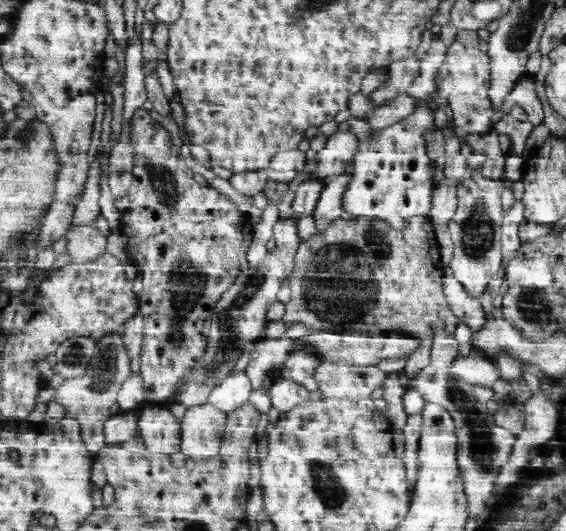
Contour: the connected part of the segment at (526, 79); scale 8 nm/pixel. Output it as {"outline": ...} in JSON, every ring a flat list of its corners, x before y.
{"outline":[[526,70,520,78,514,82,511,94,507,94,503,100,502,113,507,114,514,105,521,106,528,114,528,118,536,126,543,122,542,99,538,95,538,78,532,72]]}

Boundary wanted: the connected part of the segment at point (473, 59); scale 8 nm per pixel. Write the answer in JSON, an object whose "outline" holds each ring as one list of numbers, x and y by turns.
{"outline":[[454,38,445,47,444,60,439,62,439,66,433,76,433,89,425,96,412,95,406,93,392,100,388,106,378,108,376,118,370,120,372,128,381,129,389,127,394,123,416,116,420,110,425,114,436,114,450,110,453,114,453,121,460,126,464,134,488,134,496,131,496,124,500,119,499,111,496,110,496,101,492,97,492,86,494,86,494,75,492,75,492,65,486,50,478,48,466,48,463,42]]}

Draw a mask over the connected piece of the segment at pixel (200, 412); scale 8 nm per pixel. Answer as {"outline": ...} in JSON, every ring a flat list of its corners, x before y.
{"outline":[[208,402,188,406,178,422,181,452,192,464,203,464,204,458,214,457,219,452,226,418,226,412]]}

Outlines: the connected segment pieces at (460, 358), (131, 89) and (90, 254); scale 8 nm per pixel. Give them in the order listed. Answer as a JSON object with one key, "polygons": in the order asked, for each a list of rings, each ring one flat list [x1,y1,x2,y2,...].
{"polygons":[[[460,351,451,358,446,370,470,386,480,385,492,388,492,384,500,377,500,371,492,365,491,360,464,356]],[[132,40,132,47,125,58,126,98,123,104,123,121,134,116,135,111,146,104,147,90,145,87,146,70,142,56,142,40]],[[94,224,74,226,64,233,66,238,66,267,96,262,107,252,107,237]]]}

